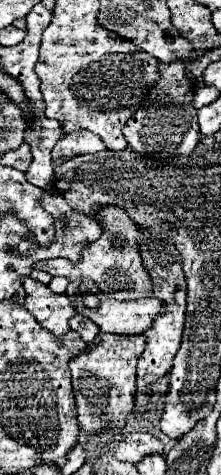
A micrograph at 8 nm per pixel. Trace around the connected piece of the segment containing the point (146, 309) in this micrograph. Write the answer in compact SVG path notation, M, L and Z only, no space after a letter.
M90 279L84 280L80 284L80 289L82 293L91 291L101 300L101 308L97 312L91 312L83 306L82 294L71 298L77 314L95 322L101 332L143 334L153 324L153 318L163 310L163 304L153 296L141 300L125 300L125 302L107 298Z

